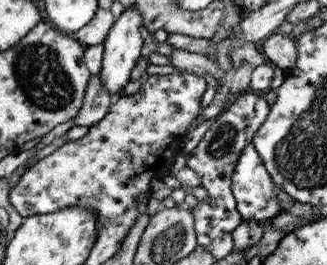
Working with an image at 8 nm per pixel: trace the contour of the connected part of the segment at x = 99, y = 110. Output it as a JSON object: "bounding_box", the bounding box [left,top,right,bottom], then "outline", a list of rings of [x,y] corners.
{"bounding_box":[72,75,116,127],"outline":[[[91,75],[86,87],[84,102],[79,113],[75,116],[72,125],[74,127],[94,127],[100,123],[110,112],[110,107],[116,102],[104,89],[99,77]]]}

